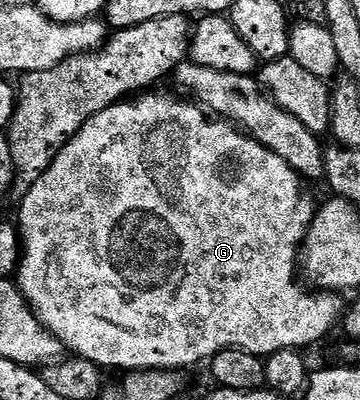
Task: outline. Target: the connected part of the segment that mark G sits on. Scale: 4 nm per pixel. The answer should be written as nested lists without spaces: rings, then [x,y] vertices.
[[[158,92],[139,93],[129,100],[117,102],[115,106],[104,108],[104,112],[92,116],[92,120],[85,122],[80,128],[80,132],[76,132],[76,136],[72,136],[65,148],[55,156],[50,167],[40,176],[40,180],[36,180],[36,184],[32,184],[32,188],[28,193],[21,195],[20,202],[22,202],[22,207],[18,210],[18,218],[16,217],[16,225],[20,231],[20,261],[16,269],[16,285],[19,293],[22,294],[27,305],[30,306],[31,313],[38,318],[38,322],[42,327],[52,336],[56,336],[56,340],[61,342],[71,355],[83,358],[89,362],[95,362],[97,366],[103,368],[111,366],[114,370],[122,370],[121,372],[129,372],[131,370],[181,371],[183,369],[182,366],[194,366],[197,362],[202,361],[202,363],[205,363],[222,350],[243,350],[244,352],[252,352],[259,356],[265,356],[275,354],[281,350],[298,350],[299,348],[303,348],[302,346],[310,346],[313,342],[320,341],[333,326],[335,329],[339,325],[344,313],[344,302],[338,299],[341,297],[337,293],[311,292],[301,281],[298,283],[294,279],[294,270],[296,274],[296,263],[300,258],[302,239],[306,236],[306,229],[310,227],[310,219],[313,218],[315,212],[315,207],[313,205],[310,206],[309,200],[302,198],[303,179],[298,177],[298,173],[292,167],[284,164],[284,160],[280,160],[280,156],[276,156],[276,152],[266,150],[257,140],[251,138],[249,134],[242,133],[237,126],[231,126],[225,120],[211,120],[208,117],[207,111],[201,105],[187,100],[177,93],[174,93],[175,95],[154,93]]]

